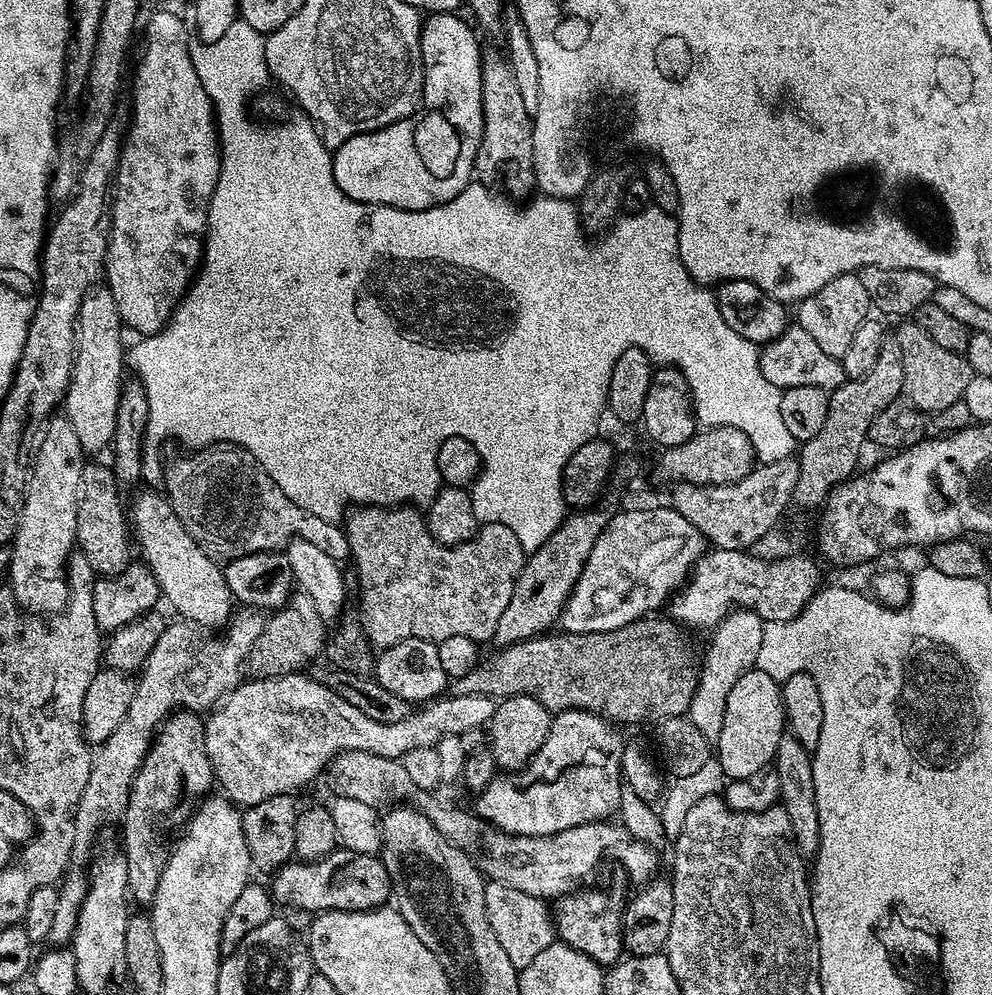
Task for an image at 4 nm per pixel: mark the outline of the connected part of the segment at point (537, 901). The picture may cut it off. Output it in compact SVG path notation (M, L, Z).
M488 880L484 886L484 897L488 899L488 921L502 942L502 950L510 956L517 970L530 966L546 946L557 939L555 927L550 923L550 908L539 896L531 896L522 890L514 890L514 886L506 886L497 880Z

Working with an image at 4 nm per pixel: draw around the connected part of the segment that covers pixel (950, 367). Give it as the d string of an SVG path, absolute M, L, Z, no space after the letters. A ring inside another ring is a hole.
M904 322L896 332L894 343L902 354L902 378L904 379L903 395L907 403L919 408L925 414L944 412L947 408L959 405L964 398L966 386L972 381L972 371L963 354L954 350L945 350L938 346L922 326L914 322Z

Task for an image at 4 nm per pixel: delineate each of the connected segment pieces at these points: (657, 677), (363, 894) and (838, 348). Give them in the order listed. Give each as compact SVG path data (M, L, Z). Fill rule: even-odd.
M652 614L618 630L590 634L562 630L558 634L501 647L497 656L481 659L462 678L451 681L451 695L533 696L553 714L578 708L603 713L617 725L667 721L687 713L696 693L698 660L692 657L681 625Z
M339 846L333 848L329 856L284 864L276 869L271 880L270 891L277 905L289 904L300 912L312 912L311 914L368 912L372 908L385 907L394 892L386 866L379 855L358 854Z
M843 272L838 278L834 278L834 282L826 282L822 290L810 294L810 298L799 301L794 320L802 330L806 330L806 334L810 334L810 338L814 338L814 342L818 342L823 352L843 358L854 339L854 330L858 330L858 326L869 319L871 308L872 303L859 275Z

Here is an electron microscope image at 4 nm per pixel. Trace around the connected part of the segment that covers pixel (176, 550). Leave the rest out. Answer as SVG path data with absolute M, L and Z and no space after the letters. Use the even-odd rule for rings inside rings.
M144 490L130 500L130 524L138 548L144 551L143 563L151 568L161 593L176 607L177 617L205 630L220 630L234 615L230 586L226 586L224 569L208 557L190 538L182 518L174 510L167 495L160 490Z

